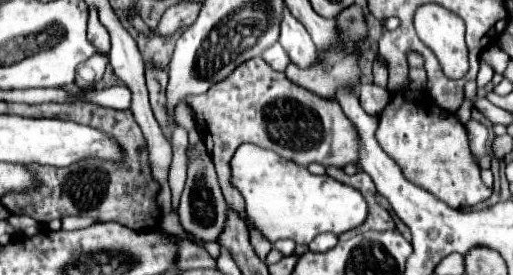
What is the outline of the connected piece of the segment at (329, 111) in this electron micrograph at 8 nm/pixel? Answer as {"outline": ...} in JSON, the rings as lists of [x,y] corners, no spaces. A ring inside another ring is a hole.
{"outline":[[[262,58],[246,60],[236,72],[232,72],[232,76],[208,88],[206,94],[188,96],[186,104],[192,108],[198,134],[212,156],[222,194],[242,218],[246,218],[244,204],[238,190],[230,184],[228,162],[244,142],[274,150],[278,156],[300,166],[318,162],[322,166],[344,168],[348,162],[358,162],[358,134],[342,114],[340,104],[334,98],[322,98],[292,84],[284,72],[276,72]]]}

